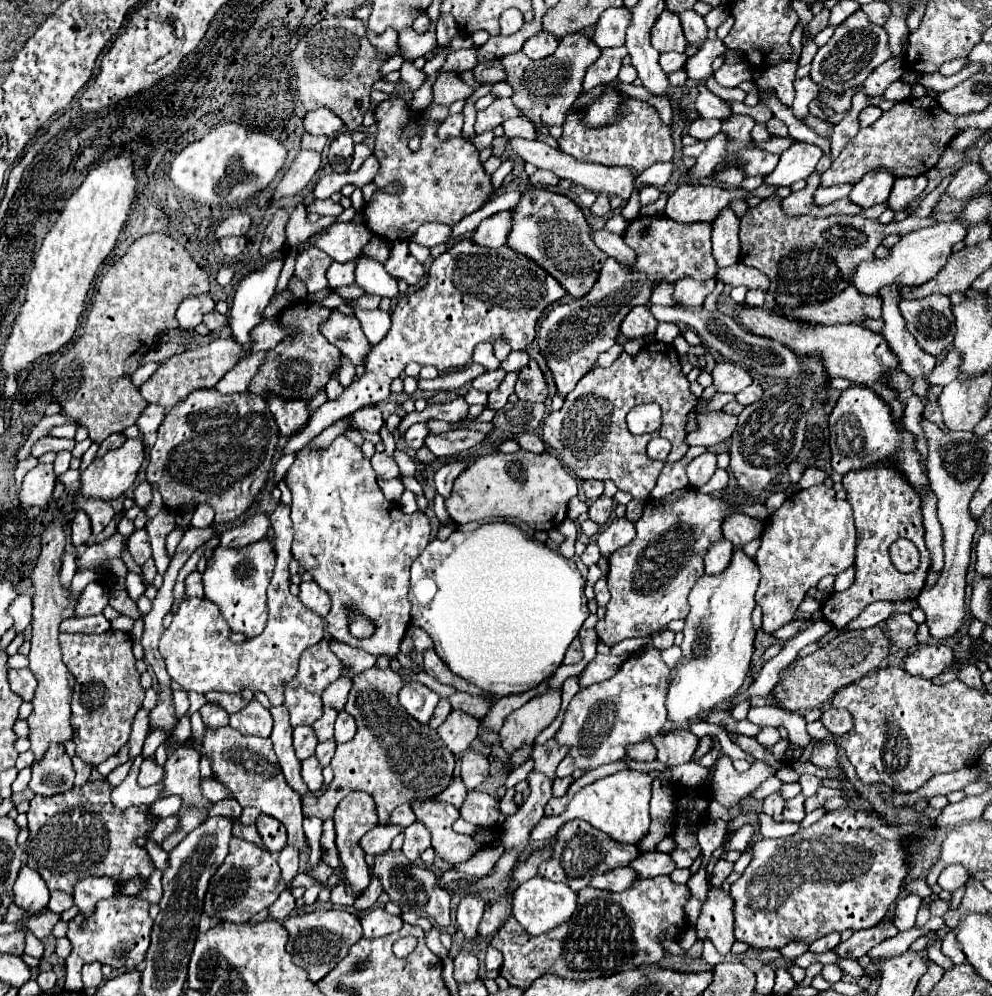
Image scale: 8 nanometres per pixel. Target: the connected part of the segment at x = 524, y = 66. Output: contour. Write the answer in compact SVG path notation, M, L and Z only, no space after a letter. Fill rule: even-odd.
M570 33L560 39L558 49L550 57L532 61L524 53L512 53L500 59L508 75L506 81L514 89L512 103L520 109L522 117L528 119L536 129L540 127L550 129L552 125L564 125L564 119L568 117L572 103L582 93L586 69L600 57L600 49L590 39L592 37L586 37L584 33Z

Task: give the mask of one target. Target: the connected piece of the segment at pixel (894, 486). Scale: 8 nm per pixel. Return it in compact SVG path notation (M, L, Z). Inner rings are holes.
M862 469L862 473L848 473L844 479L844 489L848 491L848 503L854 509L854 521L858 531L856 543L856 581L850 589L842 593L832 593L832 597L824 603L822 613L824 619L834 623L834 627L848 625L866 605L874 601L908 601L916 599L918 593L926 585L926 575L930 569L930 553L924 545L924 525L922 525L922 507L920 497L912 493L898 477L898 473L890 473L890 469ZM908 537L920 551L920 565L916 571L900 575L890 561L888 547L894 539Z

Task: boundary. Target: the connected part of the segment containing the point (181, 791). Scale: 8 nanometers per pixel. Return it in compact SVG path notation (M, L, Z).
M184 745L184 747L178 747L172 755L168 755L168 761L164 763L164 779L162 783L166 785L164 787L164 795L180 795L182 797L182 807L178 811L178 815L182 817L182 831L180 833L174 833L170 835L164 843L162 843L162 849L166 851L172 851L184 837L186 833L190 833L192 829L196 829L204 819L206 819L206 809L212 805L210 801L204 799L202 791L200 791L200 769L198 769L198 751L190 745Z

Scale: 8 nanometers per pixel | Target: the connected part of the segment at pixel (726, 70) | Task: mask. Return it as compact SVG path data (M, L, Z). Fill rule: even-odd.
M744 61L742 63L734 63L734 65L724 63L714 73L714 79L722 87L738 87L742 81L750 81L752 79L752 67L748 63L744 63Z

